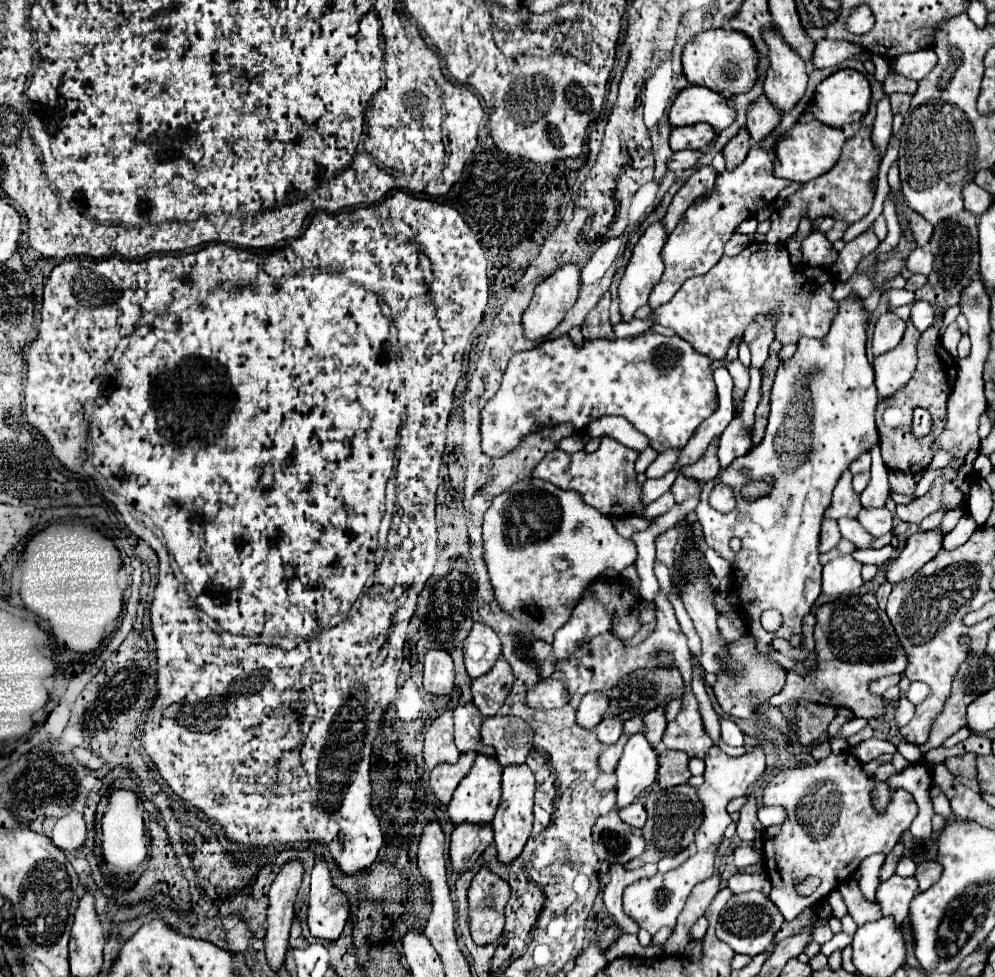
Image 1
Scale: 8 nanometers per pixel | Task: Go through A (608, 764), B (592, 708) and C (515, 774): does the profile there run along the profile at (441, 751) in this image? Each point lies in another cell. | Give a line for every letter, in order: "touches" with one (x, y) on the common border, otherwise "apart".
A: apart
B: apart
C: apart

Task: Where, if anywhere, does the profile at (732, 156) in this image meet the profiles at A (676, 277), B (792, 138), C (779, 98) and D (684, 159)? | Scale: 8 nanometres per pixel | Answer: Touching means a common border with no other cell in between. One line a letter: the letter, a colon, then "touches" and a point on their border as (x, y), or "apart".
A: touches (742, 160)
B: apart
C: apart
D: apart

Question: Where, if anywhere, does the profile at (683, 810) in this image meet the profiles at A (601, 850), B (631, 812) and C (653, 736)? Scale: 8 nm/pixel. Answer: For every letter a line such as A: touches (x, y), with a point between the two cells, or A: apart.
A: touches (643, 849)
B: touches (645, 812)
C: apart

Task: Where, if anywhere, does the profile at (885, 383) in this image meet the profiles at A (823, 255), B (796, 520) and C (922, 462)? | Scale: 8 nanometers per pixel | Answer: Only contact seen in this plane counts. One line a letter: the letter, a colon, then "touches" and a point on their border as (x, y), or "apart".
A: apart
B: touches (874, 381)
C: touches (911, 375)

